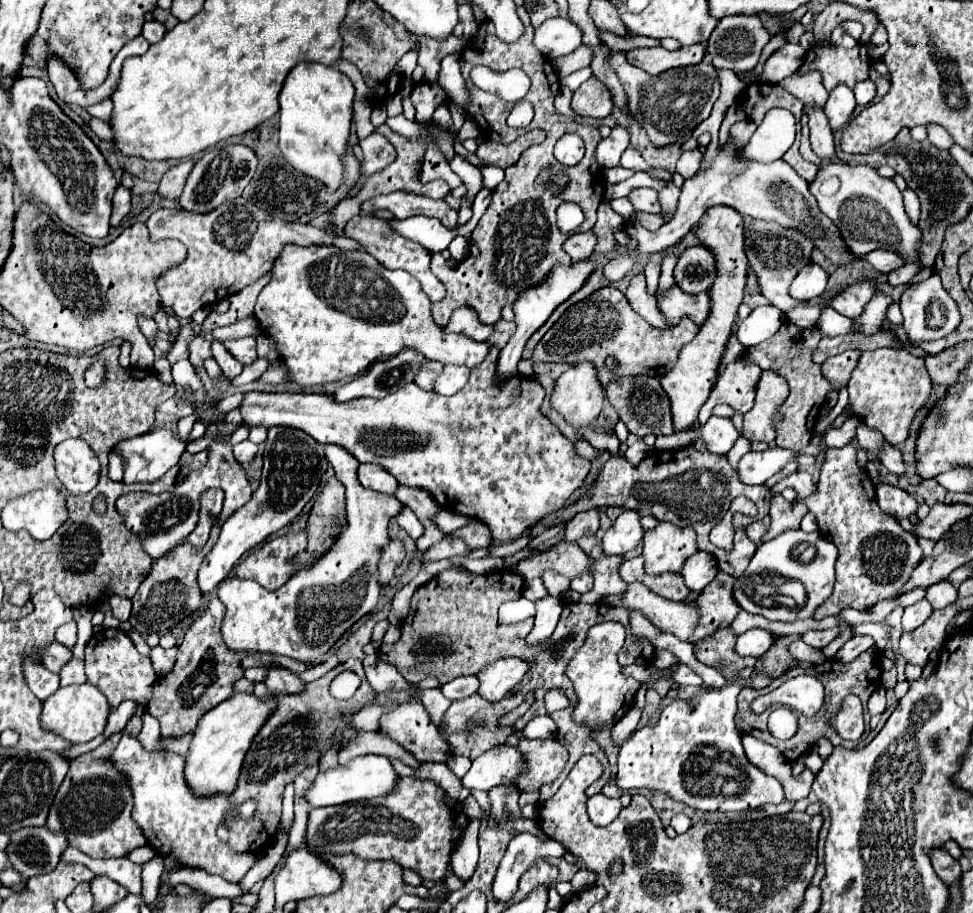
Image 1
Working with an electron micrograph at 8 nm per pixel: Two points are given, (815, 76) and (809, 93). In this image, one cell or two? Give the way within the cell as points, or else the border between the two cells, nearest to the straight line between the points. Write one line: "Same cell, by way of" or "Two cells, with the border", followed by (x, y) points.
Same cell, by way of (812, 85)

